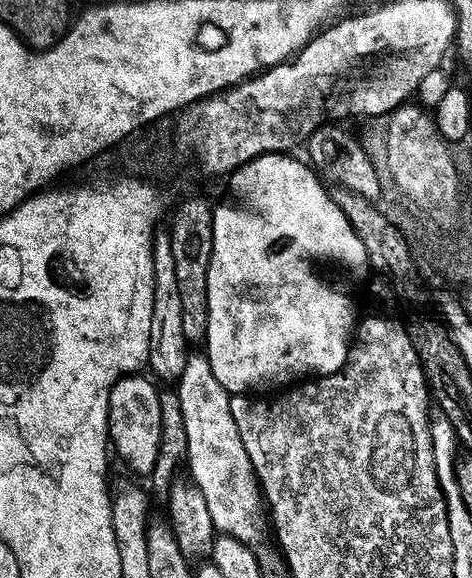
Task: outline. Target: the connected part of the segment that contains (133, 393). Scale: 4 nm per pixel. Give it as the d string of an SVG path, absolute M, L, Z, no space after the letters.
M143 373L122 375L111 386L107 414L107 438L114 454L116 451L129 470L136 471L143 477L150 477L153 473L161 438L161 404L158 400L160 388L148 379Z

